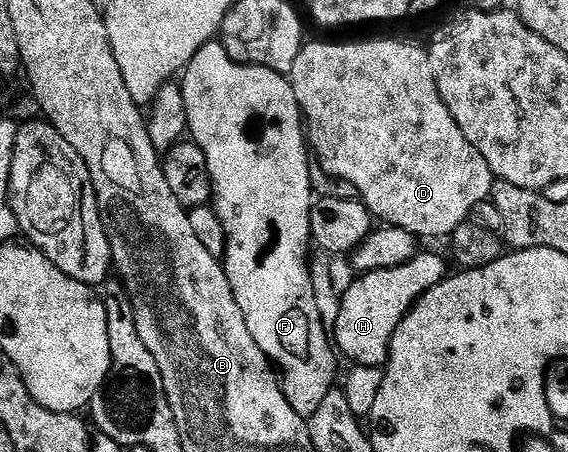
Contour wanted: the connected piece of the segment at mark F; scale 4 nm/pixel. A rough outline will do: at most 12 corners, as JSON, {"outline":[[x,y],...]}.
{"outline":[[218,41],[181,72],[248,333],[312,416],[336,351],[310,276],[287,76]]}

